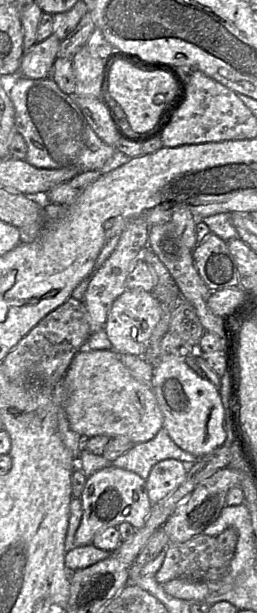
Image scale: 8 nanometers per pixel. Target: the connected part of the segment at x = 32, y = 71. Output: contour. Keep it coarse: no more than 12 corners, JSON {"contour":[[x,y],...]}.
{"contour":[[54,34],[26,51],[19,68],[29,79],[51,77],[61,41]]}

